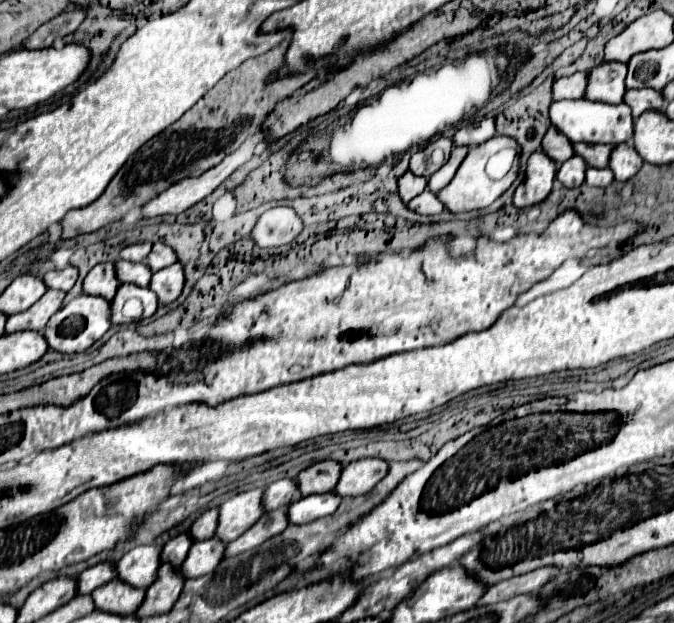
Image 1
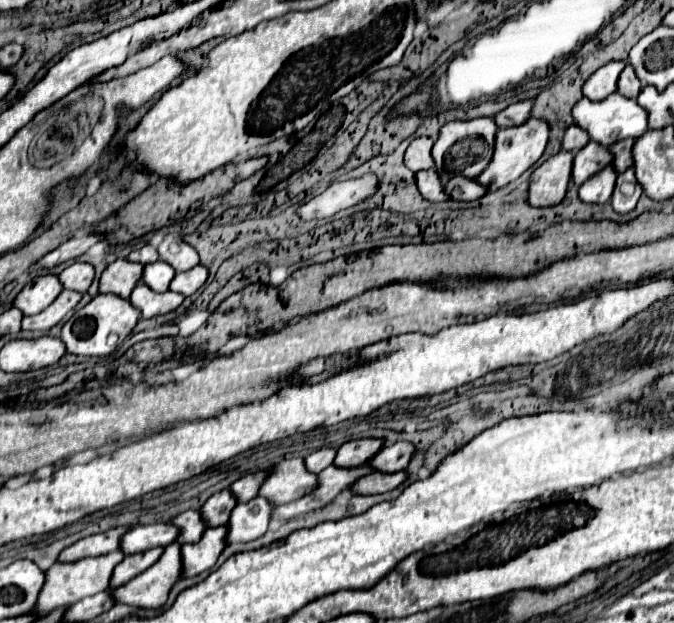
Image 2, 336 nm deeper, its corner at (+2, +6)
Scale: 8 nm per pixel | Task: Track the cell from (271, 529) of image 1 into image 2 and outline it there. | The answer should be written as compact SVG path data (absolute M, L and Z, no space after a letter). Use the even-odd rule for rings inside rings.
M328 466L324 468L320 474L318 474L318 488L314 488L314 492L310 492L310 496L302 496L290 504L282 504L278 508L274 508L274 516L272 520L292 520L296 516L302 516L302 514L308 514L312 510L318 510L326 504L330 504L338 492L342 492L344 488L348 488L356 478L364 476L372 472L370 466L360 466L360 468L334 468L334 466Z

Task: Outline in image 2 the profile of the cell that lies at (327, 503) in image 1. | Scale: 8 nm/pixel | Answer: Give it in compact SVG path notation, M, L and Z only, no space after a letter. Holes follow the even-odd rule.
M370 472L362 478L358 478L354 484L350 484L350 492L352 494L380 494L380 492L388 492L394 490L396 486L400 486L406 478L406 472L396 472L396 474L384 474L384 472Z

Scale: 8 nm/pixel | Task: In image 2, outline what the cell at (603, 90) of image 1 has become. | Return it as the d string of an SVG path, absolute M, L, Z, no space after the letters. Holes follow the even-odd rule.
M626 66L626 68L622 70L620 78L618 78L618 92L620 92L622 96L626 96L626 98L636 98L640 90L642 90L642 84L640 84L640 80L636 78L632 66Z

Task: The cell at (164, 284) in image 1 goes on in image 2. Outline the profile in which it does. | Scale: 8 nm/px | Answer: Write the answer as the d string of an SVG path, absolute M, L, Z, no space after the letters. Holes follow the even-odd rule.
M198 264L186 272L180 272L180 274L176 272L176 276L170 284L170 290L180 292L184 296L192 296L206 282L206 278L208 278L208 270L202 264Z

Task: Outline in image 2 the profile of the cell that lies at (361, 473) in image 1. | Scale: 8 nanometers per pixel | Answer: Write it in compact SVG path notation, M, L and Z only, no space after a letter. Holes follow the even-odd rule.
M396 442L392 446L384 446L372 460L368 460L368 464L374 470L392 474L392 472L404 470L408 466L412 452L414 452L412 444L408 444L408 442Z

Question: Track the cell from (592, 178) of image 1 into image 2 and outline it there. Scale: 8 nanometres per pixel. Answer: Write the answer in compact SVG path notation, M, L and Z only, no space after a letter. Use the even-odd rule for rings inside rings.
M604 168L602 172L590 176L590 180L586 180L586 184L580 186L580 198L584 202L598 202L598 204L608 202L614 190L616 176L618 174L614 172L614 168Z

